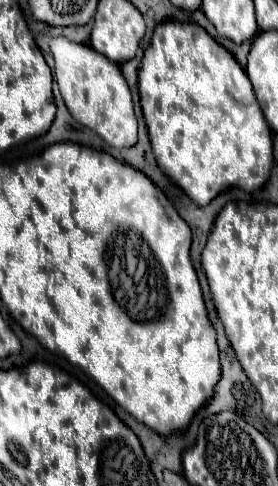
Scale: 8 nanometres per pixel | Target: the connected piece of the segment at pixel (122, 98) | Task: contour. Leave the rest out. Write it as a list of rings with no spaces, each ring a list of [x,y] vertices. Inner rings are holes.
[[[56,37],[50,43],[56,61],[56,81],[70,115],[90,127],[112,147],[132,147],[138,141],[138,121],[130,87],[120,73],[120,67],[88,45],[72,43],[66,37]]]

